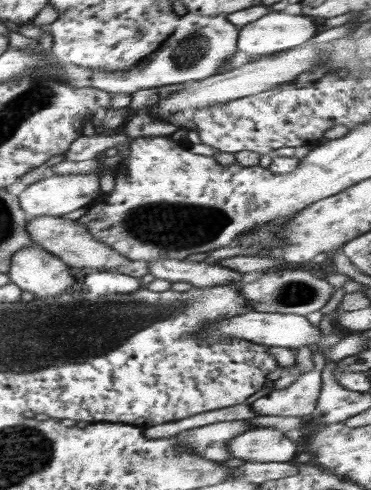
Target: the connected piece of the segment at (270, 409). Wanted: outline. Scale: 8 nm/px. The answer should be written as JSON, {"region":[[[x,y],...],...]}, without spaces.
{"region":[[[319,357],[310,372],[304,372],[284,389],[268,387],[259,399],[251,403],[258,416],[306,416],[314,411],[321,392],[321,371],[325,358]]]}

